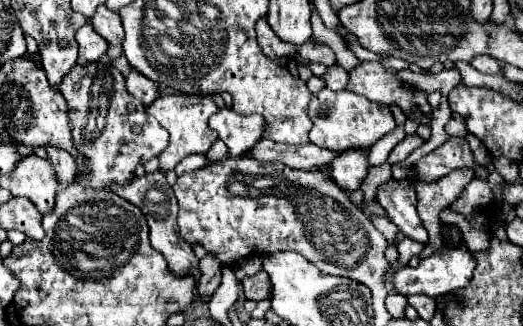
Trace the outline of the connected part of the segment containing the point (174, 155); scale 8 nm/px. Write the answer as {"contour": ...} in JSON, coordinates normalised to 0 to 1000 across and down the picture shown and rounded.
{"contour":[[[323,288],[323,294],[304,294],[289,325],[281,325],[281,344],[300,362],[300,374],[323,399],[323,448],[312,472],[304,472],[308,521],[331,521],[354,479],[361,472],[392,472],[403,442],[415,429],[415,411],[403,405],[396,387],[396,368],[403,350],[419,344],[415,319],[400,294],[350,294],[350,288]]]}

